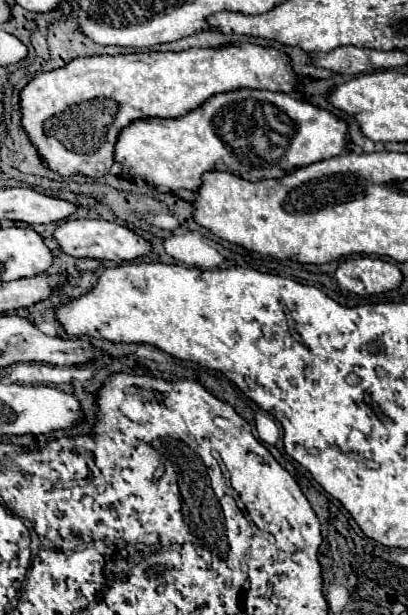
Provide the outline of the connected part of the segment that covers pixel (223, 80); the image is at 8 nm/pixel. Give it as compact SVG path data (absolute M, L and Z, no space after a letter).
M258 44L246 46L222 46L222 48L190 48L182 52L142 52L142 54L120 54L120 56L92 56L74 58L62 68L38 74L20 92L20 114L22 130L34 144L42 158L44 168L60 176L84 174L88 178L104 178L114 164L114 144L124 126L140 118L178 118L198 108L210 96L238 90L272 90L292 92L296 90L298 76L292 72L288 58L274 50Z

